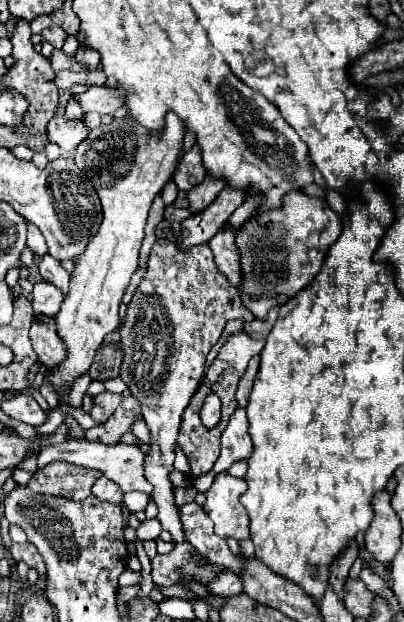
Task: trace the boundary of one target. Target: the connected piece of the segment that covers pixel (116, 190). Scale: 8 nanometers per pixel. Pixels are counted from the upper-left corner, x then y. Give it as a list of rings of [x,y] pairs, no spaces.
[[[169,112],[165,116],[163,136],[151,136],[149,130],[127,118],[113,120],[107,126],[99,126],[87,134],[87,138],[77,146],[73,162],[81,166],[85,176],[93,182],[101,206],[103,222],[99,232],[89,240],[85,252],[75,258],[75,270],[71,274],[69,294],[55,316],[57,334],[69,348],[69,356],[59,364],[49,380],[59,392],[61,386],[73,386],[73,380],[89,370],[95,350],[101,346],[103,338],[117,330],[119,326],[119,304],[129,286],[131,276],[137,270],[139,248],[145,236],[145,222],[151,202],[157,192],[173,176],[179,154],[183,146],[183,124]]]

